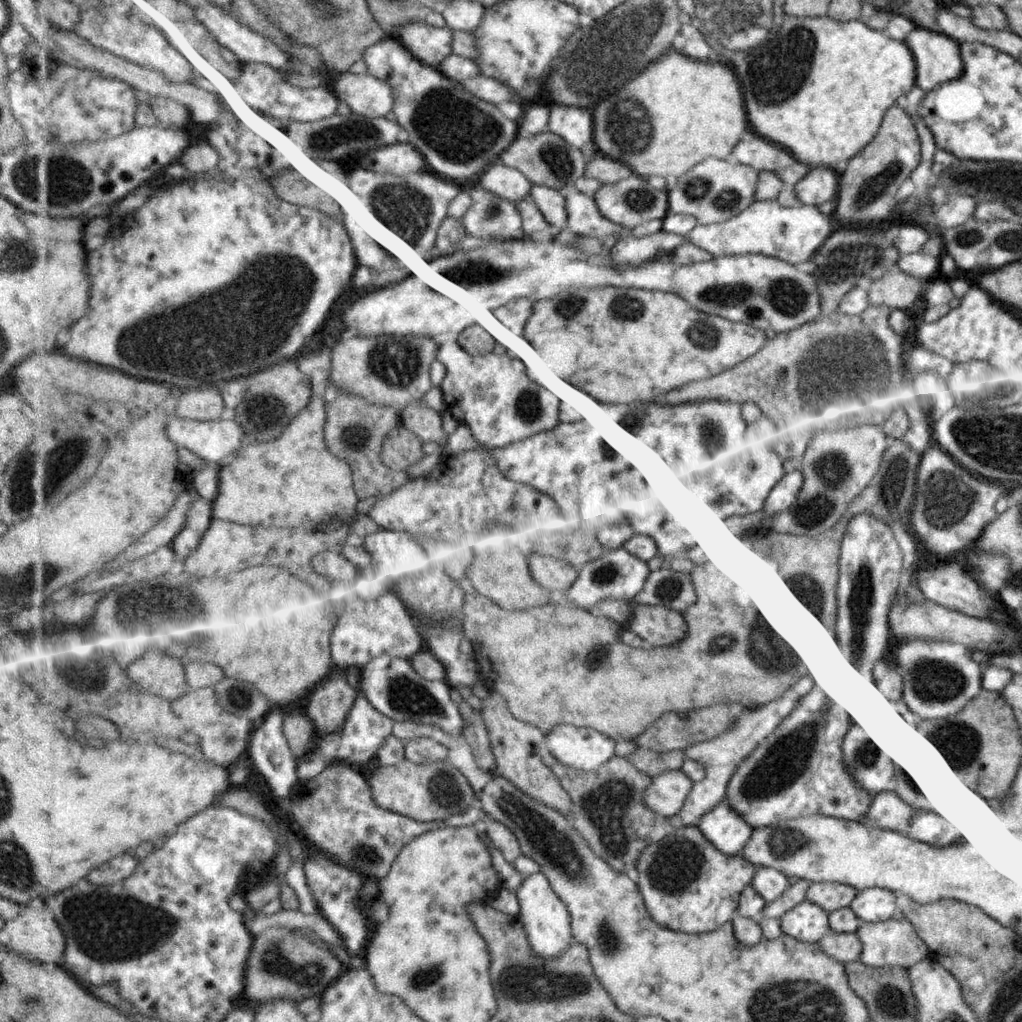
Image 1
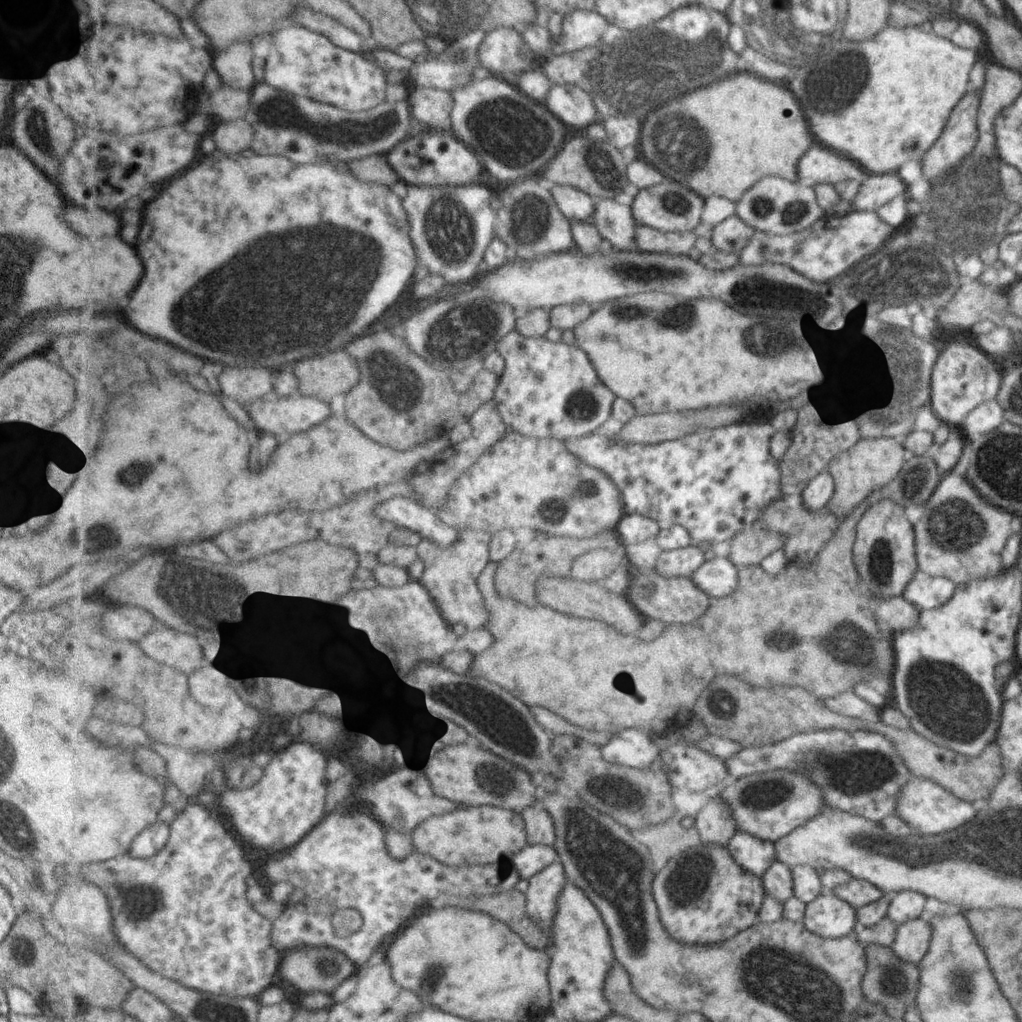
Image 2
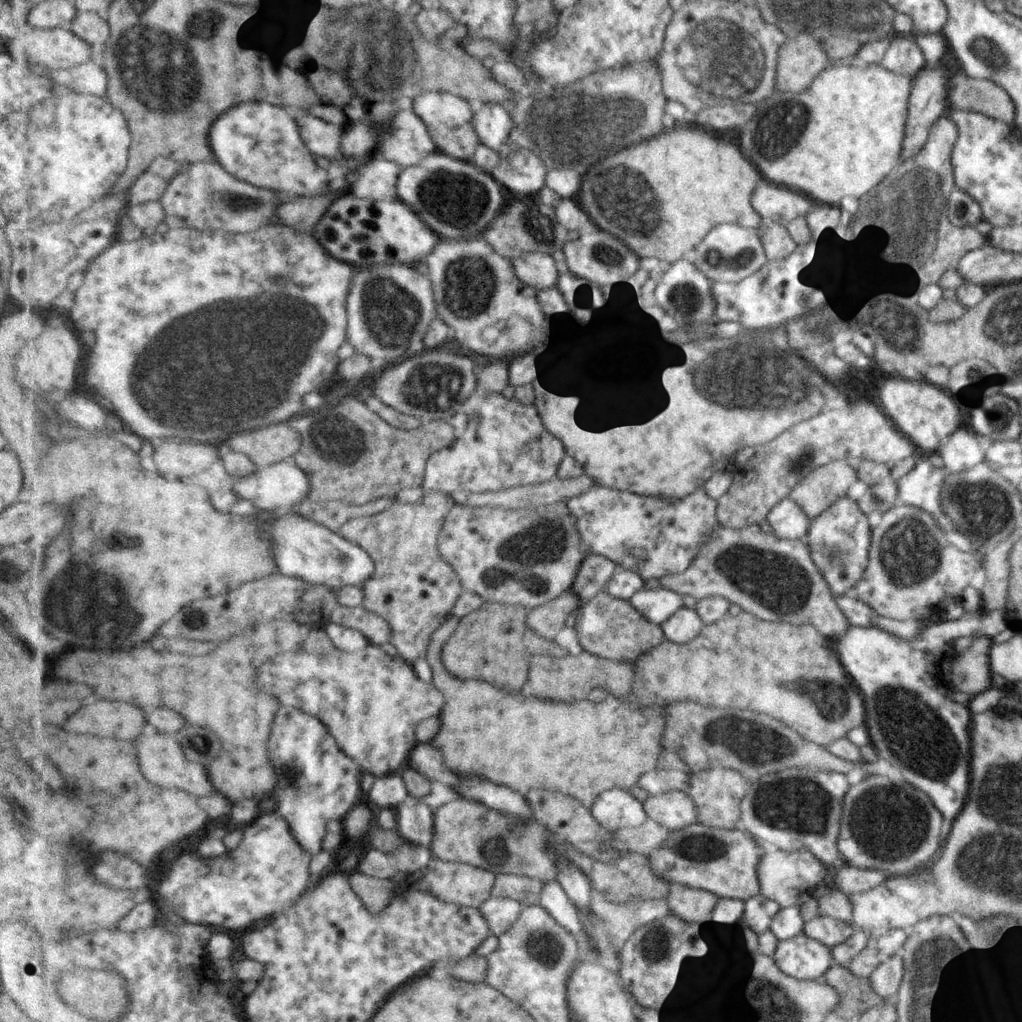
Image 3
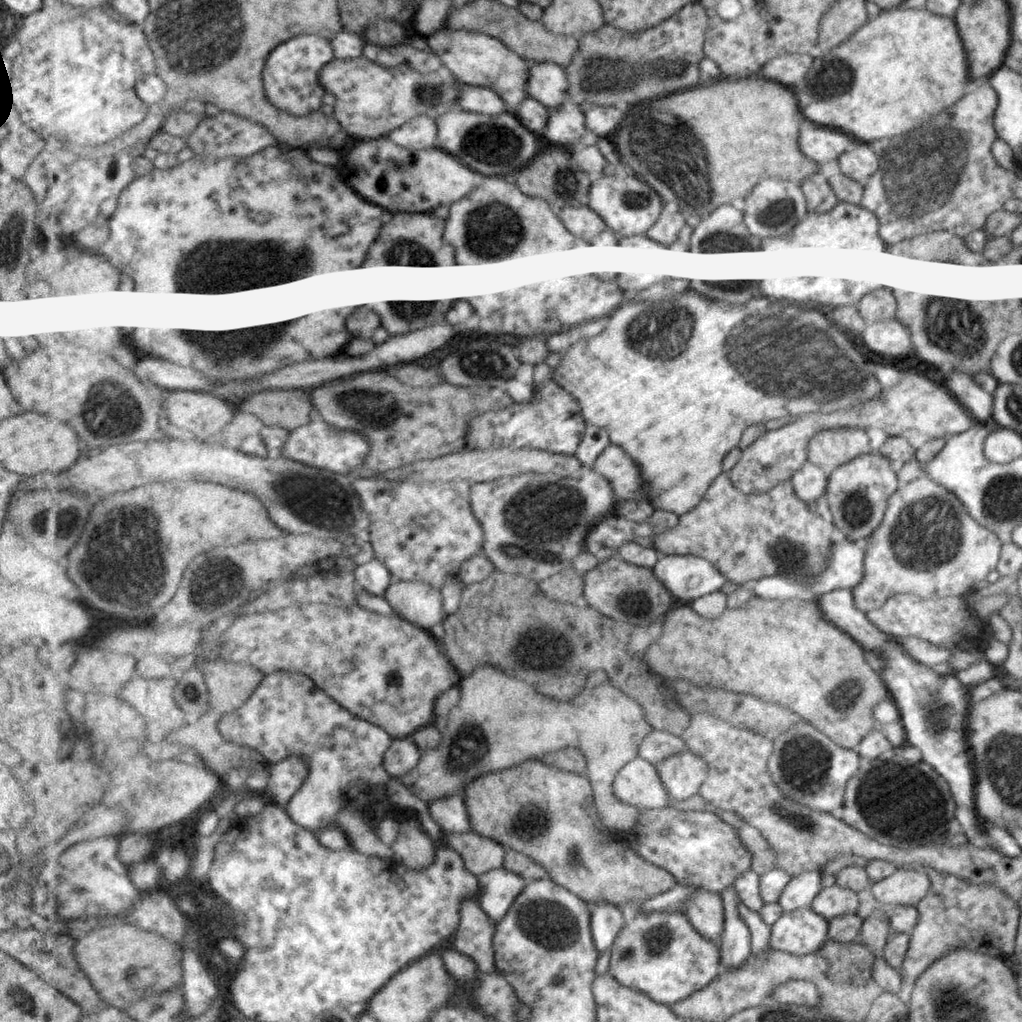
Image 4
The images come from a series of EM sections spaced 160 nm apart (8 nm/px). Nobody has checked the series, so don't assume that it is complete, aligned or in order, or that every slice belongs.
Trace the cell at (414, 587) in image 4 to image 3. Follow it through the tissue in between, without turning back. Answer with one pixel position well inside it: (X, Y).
(377, 630)

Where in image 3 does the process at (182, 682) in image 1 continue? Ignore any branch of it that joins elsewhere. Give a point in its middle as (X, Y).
(126, 721)

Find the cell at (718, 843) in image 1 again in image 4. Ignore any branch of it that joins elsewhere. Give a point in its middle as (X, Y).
(735, 949)

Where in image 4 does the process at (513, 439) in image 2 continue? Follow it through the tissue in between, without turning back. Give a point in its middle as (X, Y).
(534, 525)

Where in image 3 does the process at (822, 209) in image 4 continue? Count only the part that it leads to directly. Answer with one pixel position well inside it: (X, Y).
(778, 245)

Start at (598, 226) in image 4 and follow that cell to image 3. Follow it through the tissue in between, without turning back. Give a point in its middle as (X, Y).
(540, 271)

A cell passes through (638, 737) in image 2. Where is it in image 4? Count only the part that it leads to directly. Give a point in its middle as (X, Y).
(639, 784)

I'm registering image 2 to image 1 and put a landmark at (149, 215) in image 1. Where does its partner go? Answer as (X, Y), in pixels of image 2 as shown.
(199, 193)

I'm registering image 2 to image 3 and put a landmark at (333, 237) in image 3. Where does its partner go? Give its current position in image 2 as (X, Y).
(400, 172)

